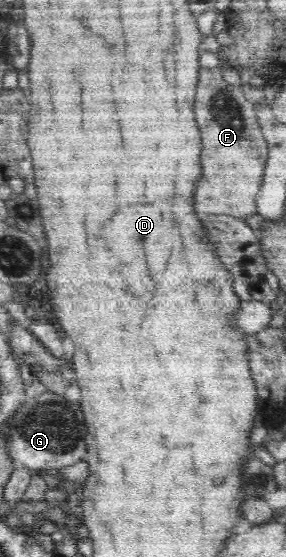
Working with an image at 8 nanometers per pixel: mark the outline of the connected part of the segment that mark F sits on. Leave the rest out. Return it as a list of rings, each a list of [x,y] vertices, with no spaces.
[[[218,67],[214,69],[201,69],[200,77],[198,78],[197,86],[197,98],[195,98],[195,110],[197,110],[197,122],[203,122],[201,124],[201,140],[205,142],[205,154],[201,154],[201,162],[205,162],[205,182],[201,182],[201,194],[197,194],[197,214],[203,212],[203,214],[229,214],[232,217],[245,218],[255,214],[255,198],[257,198],[257,192],[259,192],[259,184],[263,180],[263,172],[265,172],[265,162],[267,162],[268,143],[264,139],[260,123],[257,122],[255,106],[252,102],[249,102],[243,95],[241,88],[234,83],[226,81],[222,77],[222,70]]]

